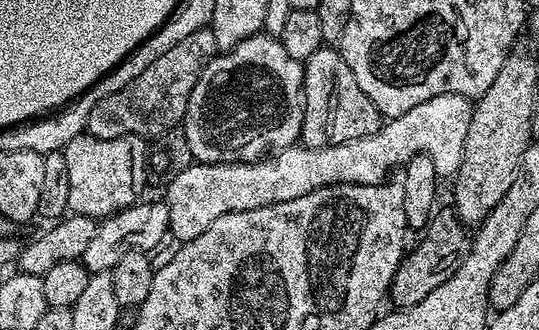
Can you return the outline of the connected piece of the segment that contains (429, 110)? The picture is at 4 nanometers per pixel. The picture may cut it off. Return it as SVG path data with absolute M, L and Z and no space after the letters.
M443 94L434 96L424 103L410 108L397 118L387 119L378 132L370 136L362 136L358 140L346 140L342 144L326 146L323 144L297 144L288 146L279 152L273 152L255 162L196 162L188 166L178 176L167 183L168 211L170 224L168 229L171 237L177 238L177 243L183 244L194 240L194 236L202 236L218 216L226 216L230 212L242 212L269 206L275 202L298 200L298 196L306 196L323 186L334 186L342 182L352 182L355 186L379 186L389 177L391 170L399 171L409 160L419 154L430 156L434 160L434 168L441 179L451 179L462 164L462 156L466 148L466 132L470 132L473 103L461 94Z

